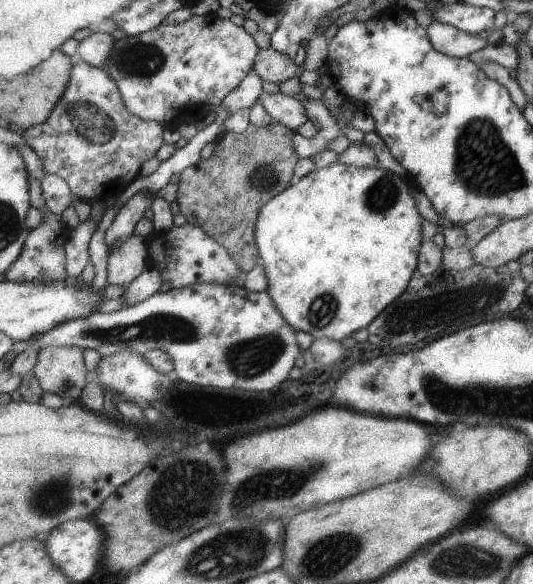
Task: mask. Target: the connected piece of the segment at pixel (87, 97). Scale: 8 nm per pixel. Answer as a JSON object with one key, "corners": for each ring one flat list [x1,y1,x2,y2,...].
{"corners":[[75,59,68,87,46,122,29,128,26,138,44,163,46,174,56,173,81,200,112,204,139,174,142,164,160,150,161,124,145,121,126,108,117,81,105,68]]}

